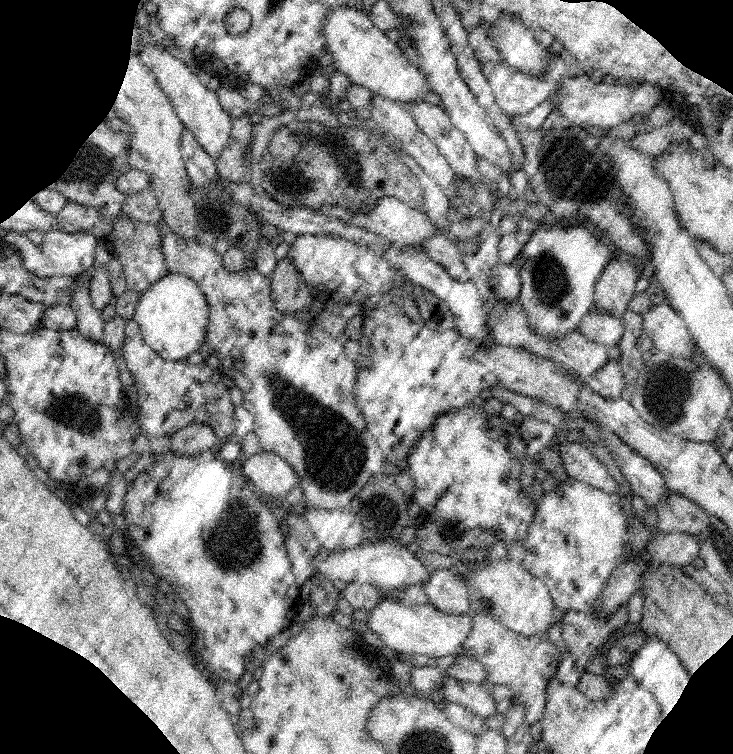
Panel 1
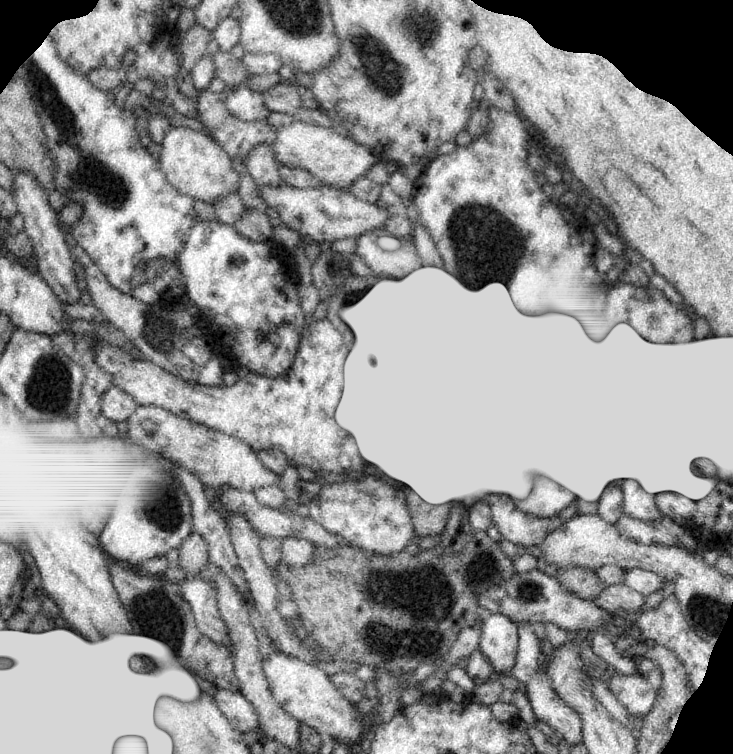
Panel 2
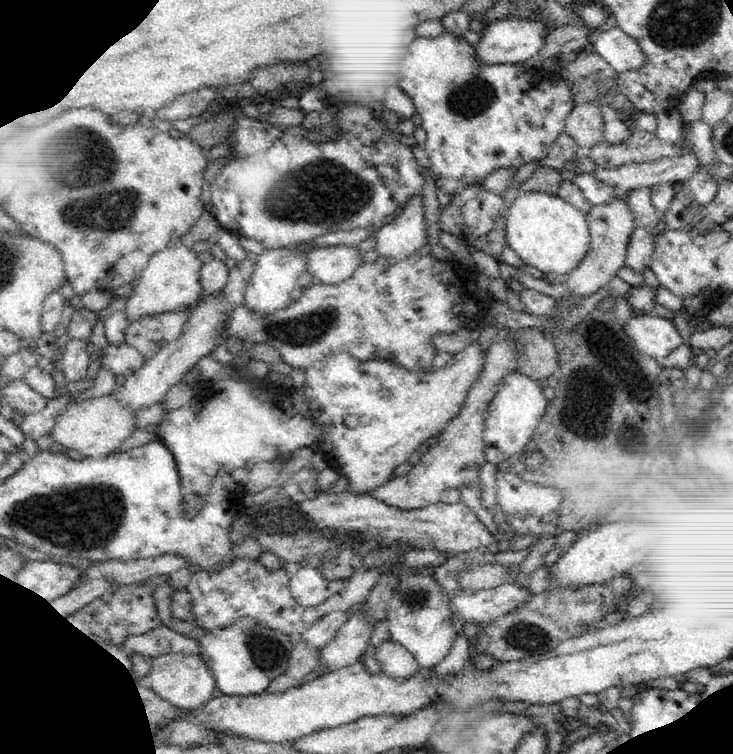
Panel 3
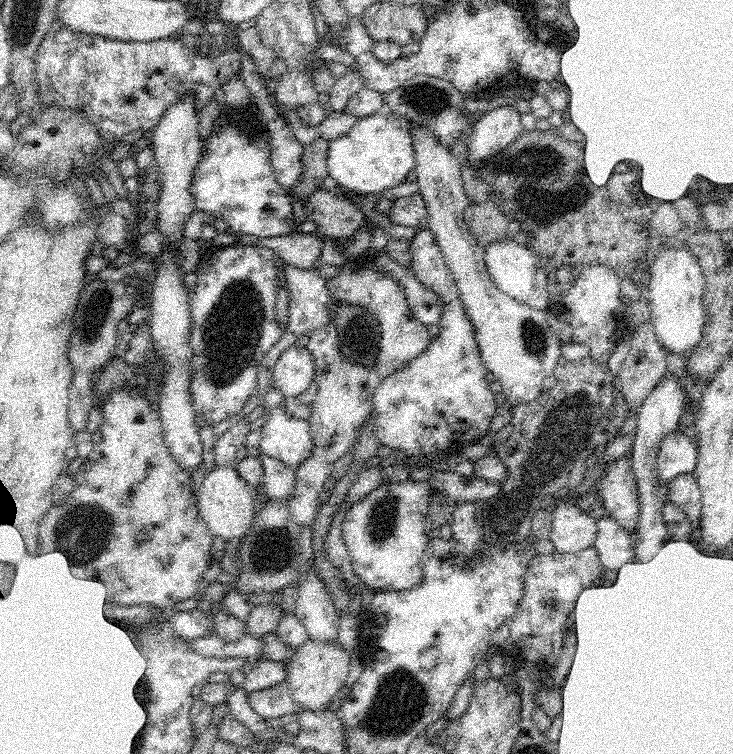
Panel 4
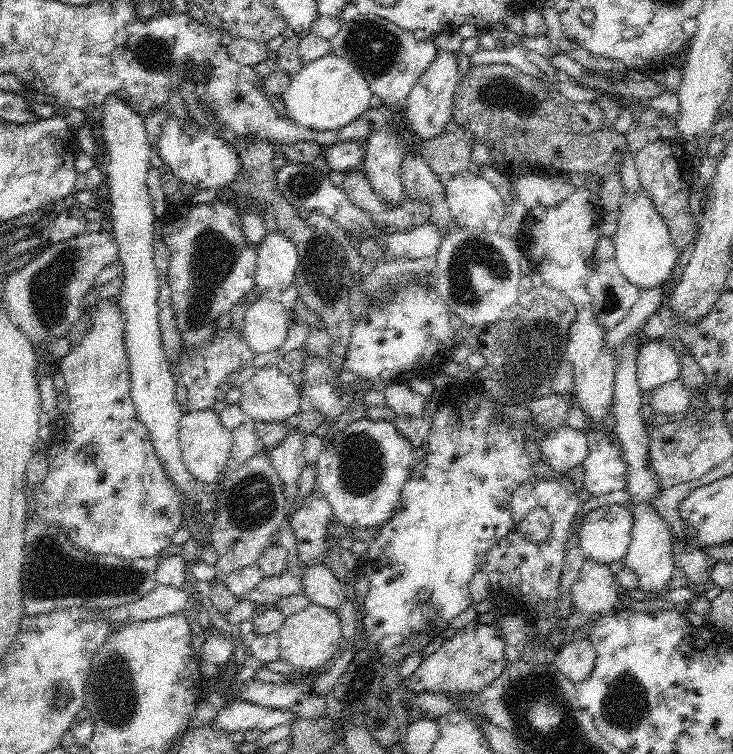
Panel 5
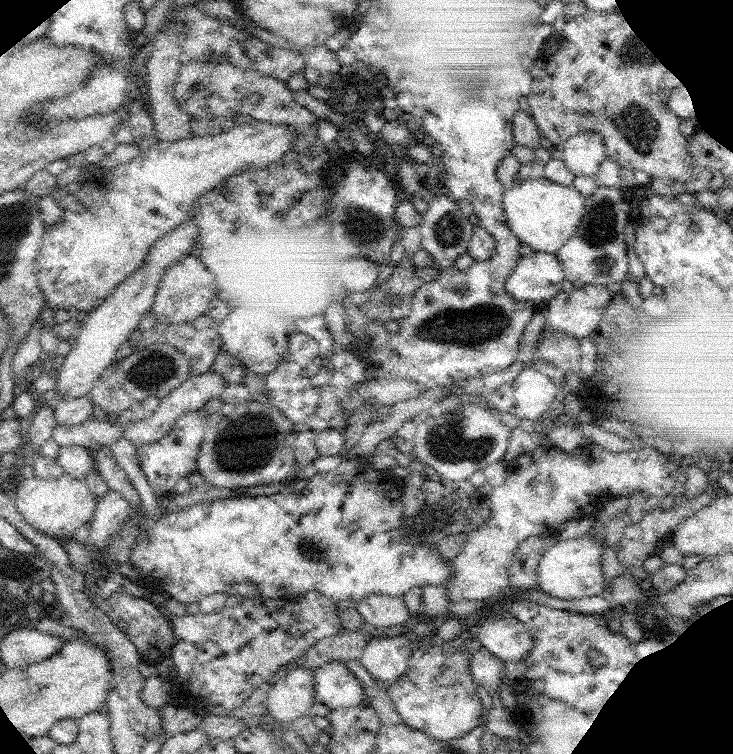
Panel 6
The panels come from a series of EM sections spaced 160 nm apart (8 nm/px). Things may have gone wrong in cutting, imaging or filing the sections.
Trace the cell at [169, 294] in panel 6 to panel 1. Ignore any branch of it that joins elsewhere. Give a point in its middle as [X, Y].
[404, 629]

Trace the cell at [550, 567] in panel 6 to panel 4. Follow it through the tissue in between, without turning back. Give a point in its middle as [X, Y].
[676, 290]

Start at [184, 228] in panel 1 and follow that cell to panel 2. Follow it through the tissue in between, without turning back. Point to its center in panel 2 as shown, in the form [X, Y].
[611, 743]

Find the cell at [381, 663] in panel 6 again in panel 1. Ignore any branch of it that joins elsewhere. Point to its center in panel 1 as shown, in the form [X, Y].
[604, 328]

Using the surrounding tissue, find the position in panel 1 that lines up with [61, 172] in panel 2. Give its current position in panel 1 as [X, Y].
[662, 600]

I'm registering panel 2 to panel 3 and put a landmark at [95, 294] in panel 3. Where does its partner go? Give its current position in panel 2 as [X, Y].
[301, 99]

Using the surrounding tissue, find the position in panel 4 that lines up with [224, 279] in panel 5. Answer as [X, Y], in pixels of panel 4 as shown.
[261, 326]

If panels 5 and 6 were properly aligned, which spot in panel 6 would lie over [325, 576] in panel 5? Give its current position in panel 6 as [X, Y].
[133, 476]

